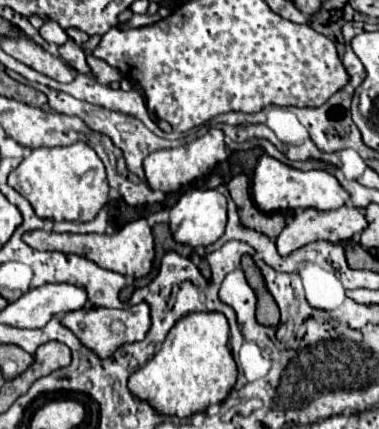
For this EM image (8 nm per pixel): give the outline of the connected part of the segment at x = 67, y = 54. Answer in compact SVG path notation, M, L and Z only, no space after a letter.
M69 40L69 42L63 44L63 46L59 46L59 54L61 54L61 58L63 58L73 70L77 70L79 74L93 76L89 64L87 64L87 56L85 56L85 52L83 52L73 40Z

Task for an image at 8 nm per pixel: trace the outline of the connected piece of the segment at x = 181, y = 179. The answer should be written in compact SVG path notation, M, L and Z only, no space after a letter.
M211 128L205 136L193 140L185 146L151 152L145 158L143 168L145 168L145 176L147 176L147 182L149 182L151 190L161 190L165 194L171 194L171 192L177 192L177 190L185 188L193 180L209 174L219 162L225 162L225 160L227 160L227 150L225 150L225 142L223 142L223 132Z

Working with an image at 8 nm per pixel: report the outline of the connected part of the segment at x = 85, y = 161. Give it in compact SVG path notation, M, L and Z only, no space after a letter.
M85 142L59 148L37 148L11 172L9 180L43 220L91 222L109 200L105 166L95 150Z

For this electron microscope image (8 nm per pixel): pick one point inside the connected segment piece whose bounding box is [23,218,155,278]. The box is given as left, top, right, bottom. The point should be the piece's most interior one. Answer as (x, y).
(130, 252)

